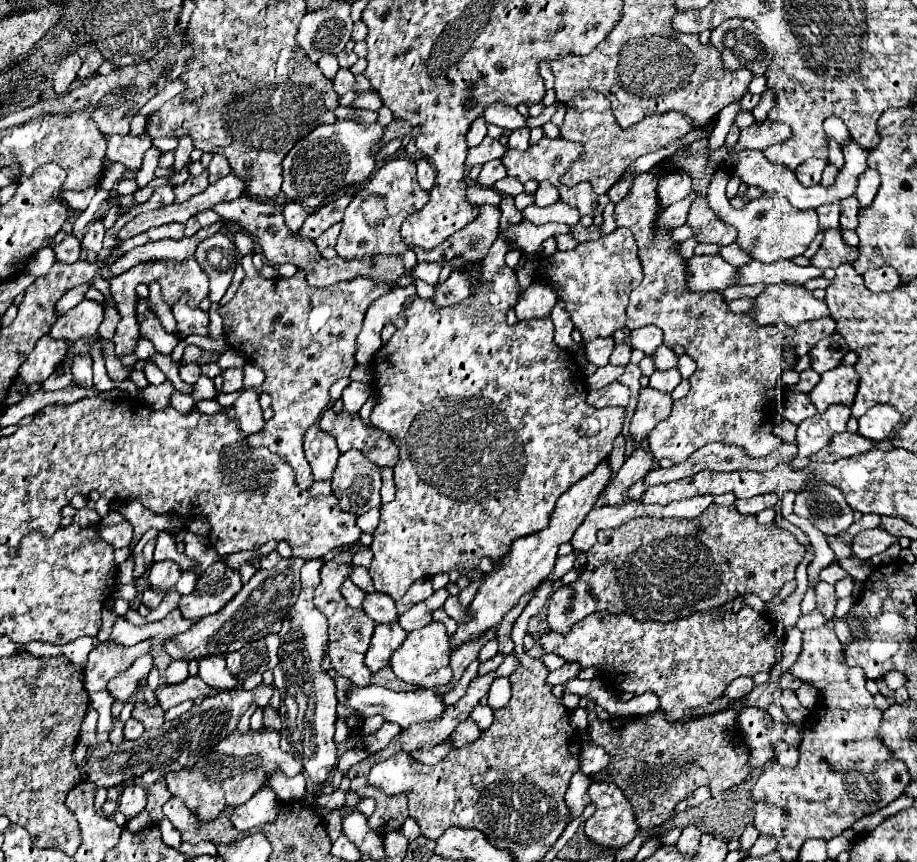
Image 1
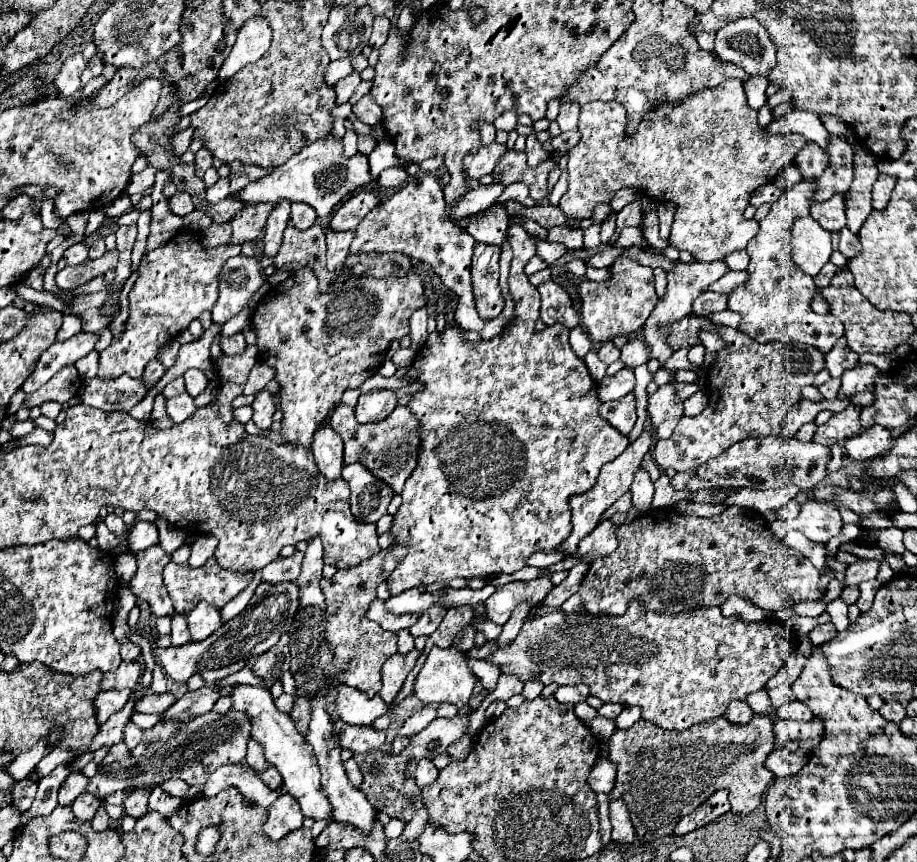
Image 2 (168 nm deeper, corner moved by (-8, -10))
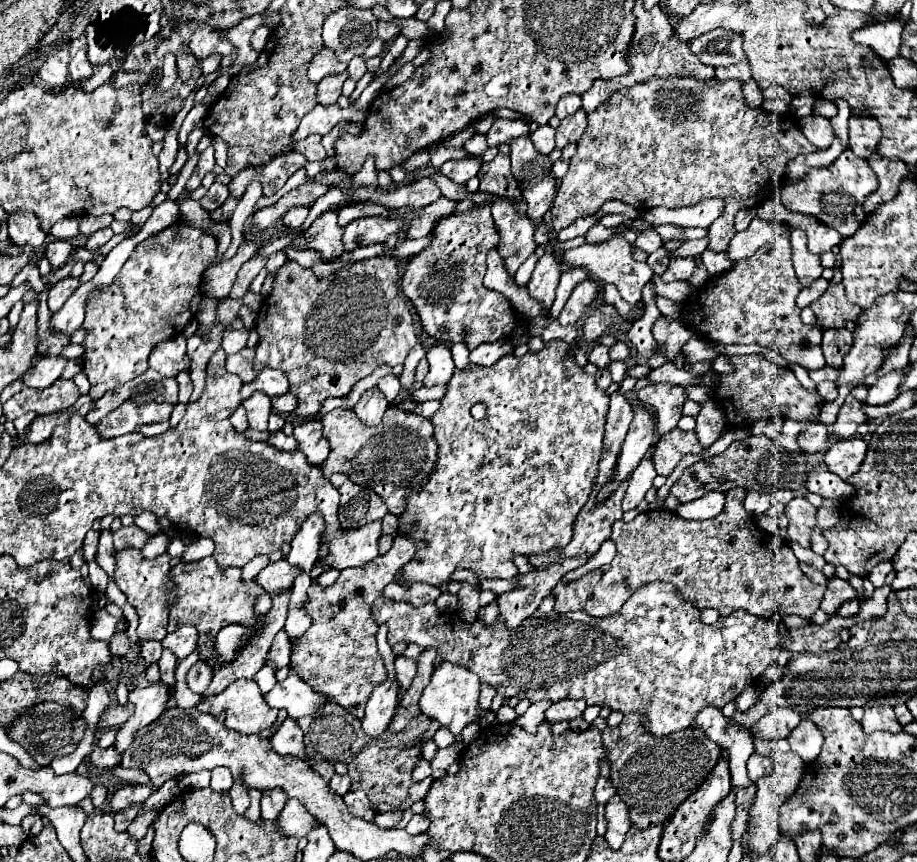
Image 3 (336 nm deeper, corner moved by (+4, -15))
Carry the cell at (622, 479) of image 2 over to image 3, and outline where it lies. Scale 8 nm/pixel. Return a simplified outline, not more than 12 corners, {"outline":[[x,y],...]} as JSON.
{"outline":[[635,407],[621,447],[615,477],[599,501],[639,465],[655,441],[655,419]]}

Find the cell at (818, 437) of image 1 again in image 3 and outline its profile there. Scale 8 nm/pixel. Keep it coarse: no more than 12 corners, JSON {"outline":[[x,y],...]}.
{"outline":[[853,395],[841,405],[835,435],[853,437],[867,415]]}

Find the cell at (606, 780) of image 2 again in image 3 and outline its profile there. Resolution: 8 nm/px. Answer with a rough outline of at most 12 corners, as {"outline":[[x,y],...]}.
{"outline":[[599,777],[595,787],[597,803],[607,803],[615,795],[613,783]]}

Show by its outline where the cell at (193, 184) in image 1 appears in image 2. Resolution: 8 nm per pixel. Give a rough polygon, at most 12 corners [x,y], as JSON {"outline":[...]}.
{"outline":[[219,178],[205,190],[209,204],[225,200],[229,190],[229,180]]}

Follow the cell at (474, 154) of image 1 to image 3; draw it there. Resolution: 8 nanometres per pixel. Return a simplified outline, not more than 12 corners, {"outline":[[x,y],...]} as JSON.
{"outline":[[477,157],[447,161],[439,171],[453,183],[465,185],[479,173]]}

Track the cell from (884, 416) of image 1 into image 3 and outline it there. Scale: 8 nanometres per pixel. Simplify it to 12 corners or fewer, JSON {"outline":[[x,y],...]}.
{"outline":[[859,437],[837,441],[825,453],[831,473],[859,471],[867,445]]}

